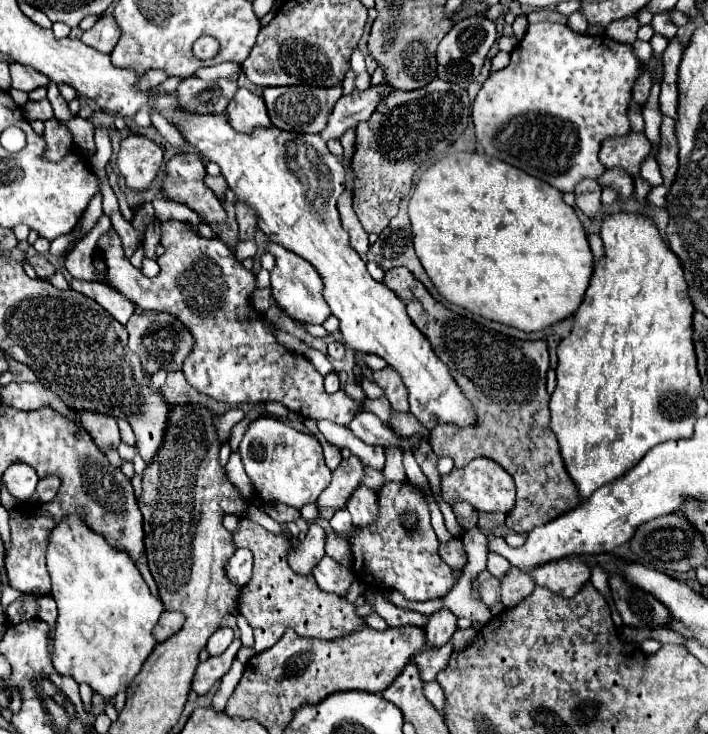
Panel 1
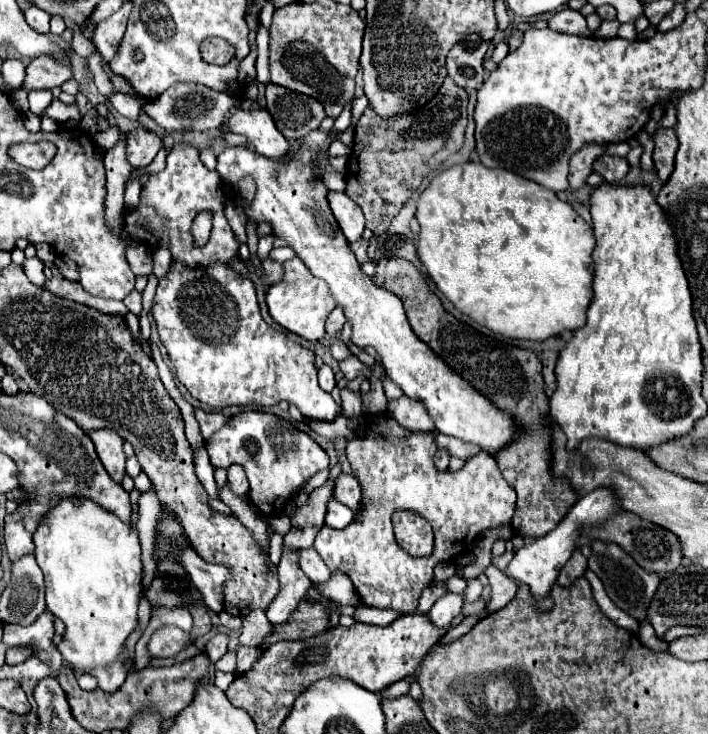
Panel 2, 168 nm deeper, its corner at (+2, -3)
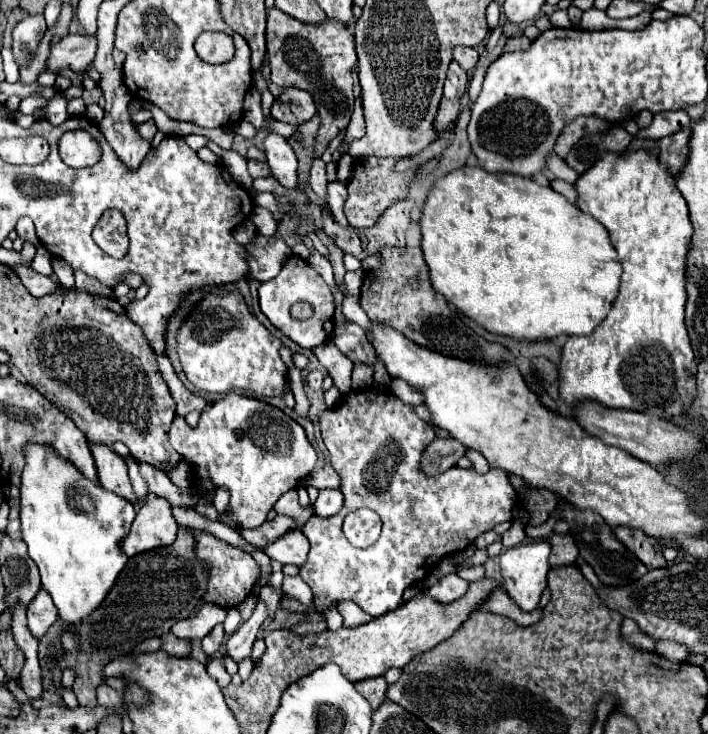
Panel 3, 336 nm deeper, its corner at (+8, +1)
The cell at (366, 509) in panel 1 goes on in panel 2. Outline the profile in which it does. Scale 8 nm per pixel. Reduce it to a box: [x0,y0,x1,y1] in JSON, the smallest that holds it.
[334,473,362,509]

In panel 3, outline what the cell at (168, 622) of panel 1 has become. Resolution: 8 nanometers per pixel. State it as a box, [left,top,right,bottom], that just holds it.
[160,633,190,657]

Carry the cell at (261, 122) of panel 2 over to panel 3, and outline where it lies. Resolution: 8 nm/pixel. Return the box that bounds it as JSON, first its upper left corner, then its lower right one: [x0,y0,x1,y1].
[262,133,298,189]

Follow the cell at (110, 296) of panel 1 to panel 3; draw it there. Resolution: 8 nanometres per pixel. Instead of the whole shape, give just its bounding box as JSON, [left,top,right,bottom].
[14,265,62,297]

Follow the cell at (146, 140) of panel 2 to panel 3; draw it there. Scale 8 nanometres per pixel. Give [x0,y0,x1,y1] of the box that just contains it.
[136,121,158,141]

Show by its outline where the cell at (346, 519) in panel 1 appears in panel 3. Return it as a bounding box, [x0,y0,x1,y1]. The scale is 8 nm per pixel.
[312,489,344,517]

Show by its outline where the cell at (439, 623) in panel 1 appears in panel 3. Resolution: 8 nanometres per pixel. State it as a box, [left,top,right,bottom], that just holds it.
[426,573,470,605]

